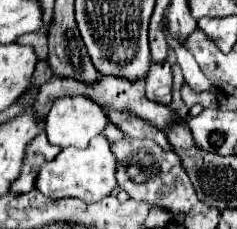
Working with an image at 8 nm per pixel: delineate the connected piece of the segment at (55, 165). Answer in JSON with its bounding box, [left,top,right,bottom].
[34,134,116,202]

